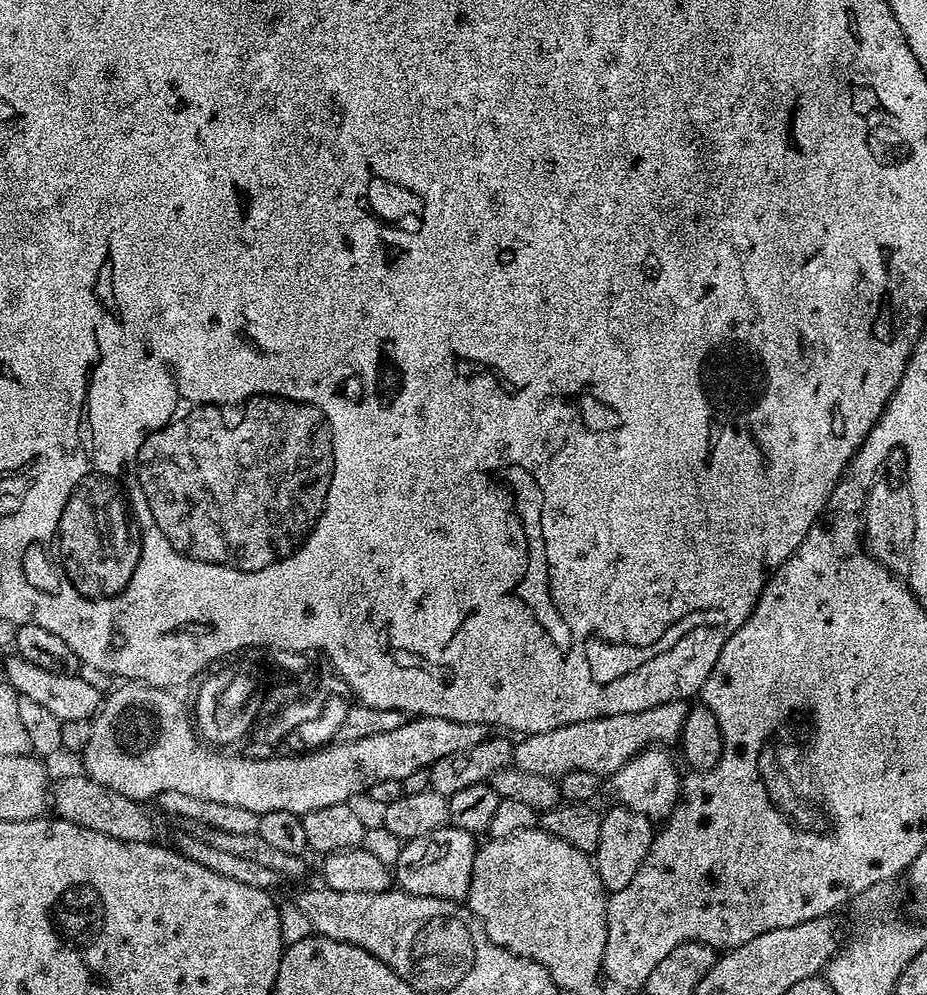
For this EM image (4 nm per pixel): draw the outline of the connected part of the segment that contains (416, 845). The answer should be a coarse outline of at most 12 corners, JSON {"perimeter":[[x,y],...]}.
{"perimeter":[[449,826],[401,847],[395,883],[467,901],[477,837]]}

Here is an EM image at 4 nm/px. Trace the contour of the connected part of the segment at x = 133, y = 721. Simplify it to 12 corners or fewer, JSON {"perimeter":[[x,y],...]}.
{"perimeter":[[124,682],[83,771],[141,802],[258,813],[347,804],[490,735],[417,716],[265,763],[192,744],[176,700]]}

